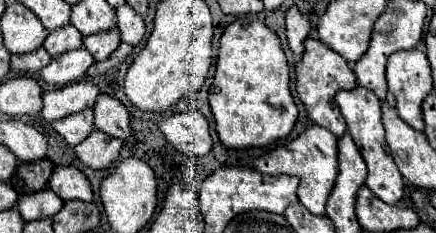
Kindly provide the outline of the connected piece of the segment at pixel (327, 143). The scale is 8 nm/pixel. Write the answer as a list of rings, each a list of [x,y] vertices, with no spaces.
[[[310,126],[304,130],[296,140],[276,146],[272,152],[260,156],[254,162],[254,168],[262,174],[290,174],[300,178],[298,186],[298,200],[312,212],[312,214],[324,214],[328,196],[334,188],[336,176],[338,176],[338,138],[328,132],[322,126]]]

